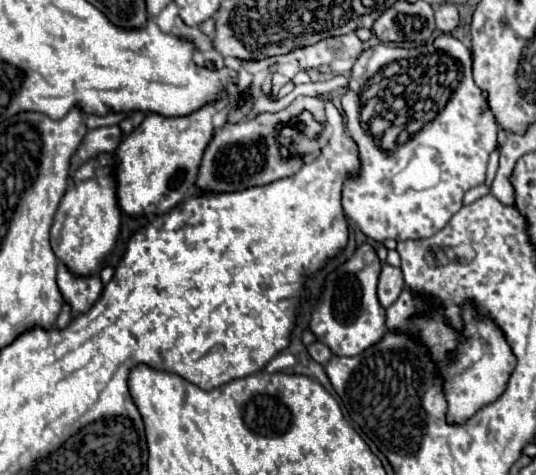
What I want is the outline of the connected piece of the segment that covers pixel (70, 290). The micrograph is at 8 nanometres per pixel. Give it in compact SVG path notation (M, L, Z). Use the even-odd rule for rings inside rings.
M64 264L58 266L58 290L64 298L64 302L72 308L72 316L78 316L78 312L86 312L94 300L98 300L102 292L102 282L98 276L80 278L66 270Z

